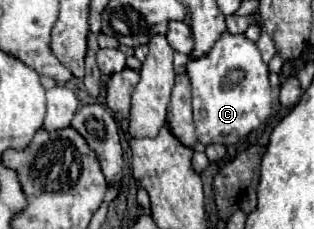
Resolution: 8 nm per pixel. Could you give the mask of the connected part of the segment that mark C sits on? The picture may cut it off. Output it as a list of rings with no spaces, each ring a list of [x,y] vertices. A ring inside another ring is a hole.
[[[223,32],[207,56],[191,58],[187,76],[191,80],[193,120],[201,144],[235,144],[269,118],[269,66],[261,60],[257,44],[245,34]]]

